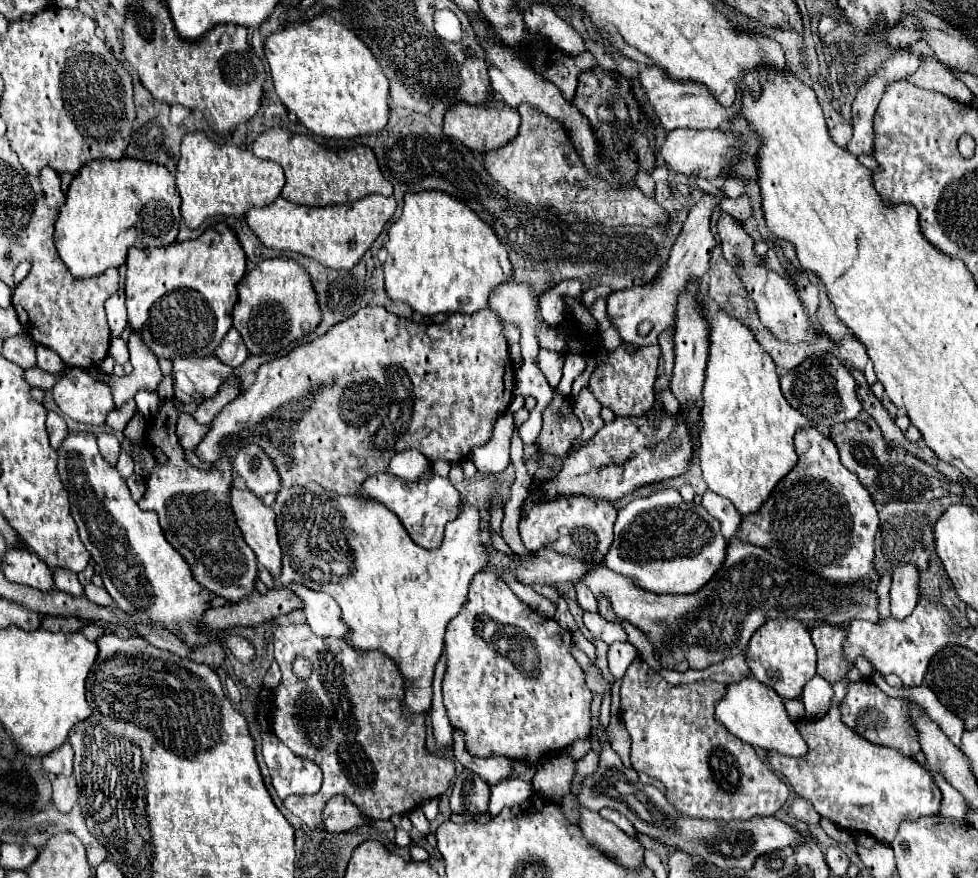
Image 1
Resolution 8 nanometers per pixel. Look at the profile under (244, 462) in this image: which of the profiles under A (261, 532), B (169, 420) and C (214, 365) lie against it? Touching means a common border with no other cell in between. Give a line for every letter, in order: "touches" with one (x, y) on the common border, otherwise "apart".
A: touches (252, 491)
B: touches (233, 468)
C: apart

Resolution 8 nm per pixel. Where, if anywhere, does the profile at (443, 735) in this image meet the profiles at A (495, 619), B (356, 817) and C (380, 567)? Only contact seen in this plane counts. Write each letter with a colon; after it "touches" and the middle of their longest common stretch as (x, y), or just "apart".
A: touches (442, 692)
B: apart
C: touches (432, 681)

